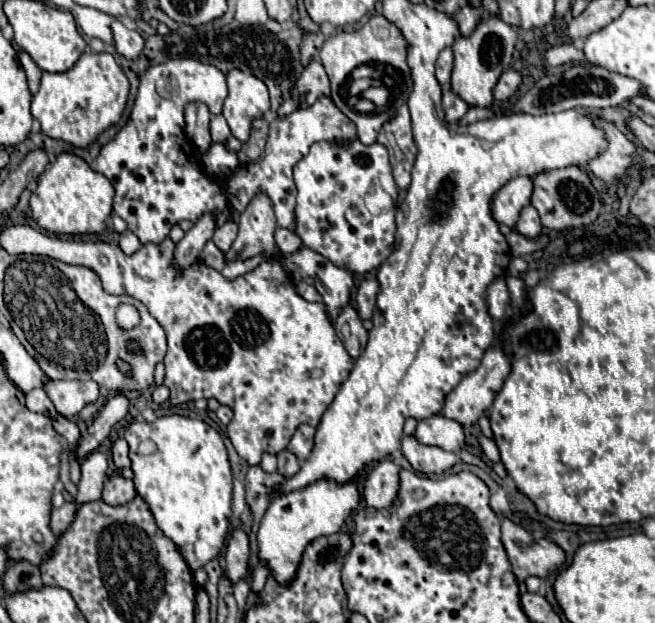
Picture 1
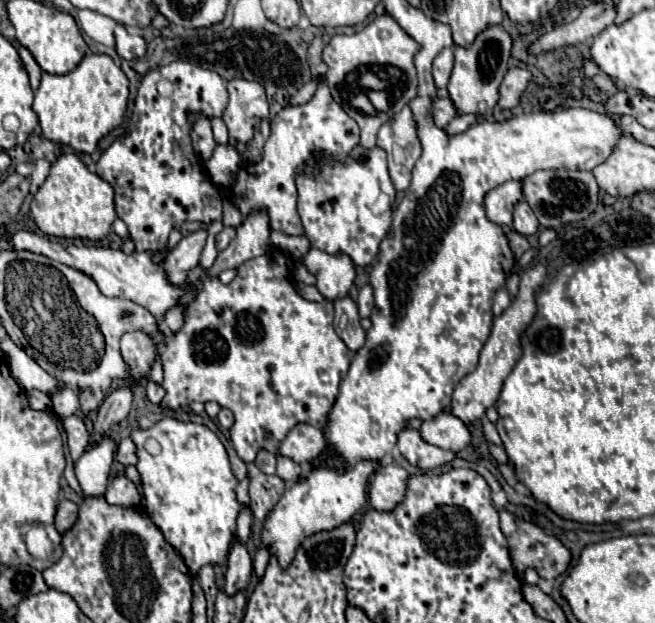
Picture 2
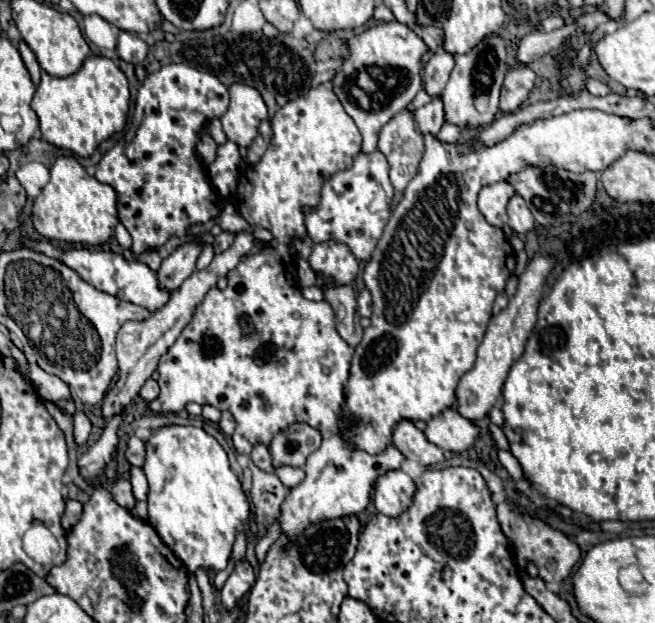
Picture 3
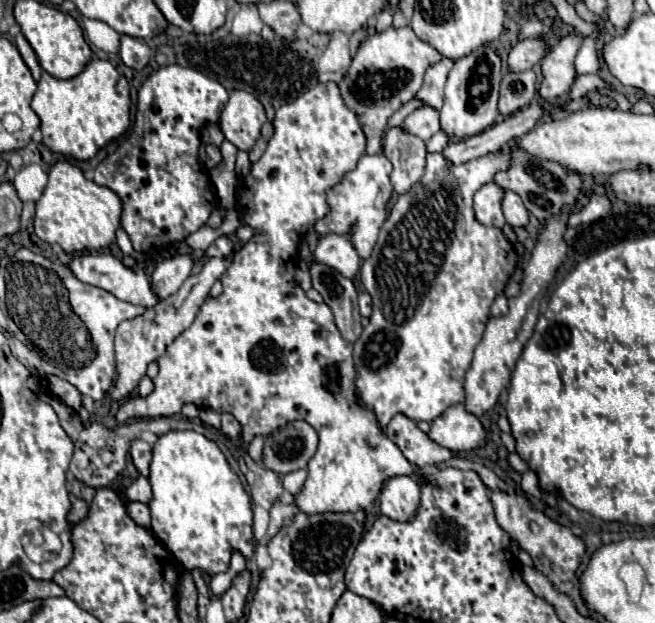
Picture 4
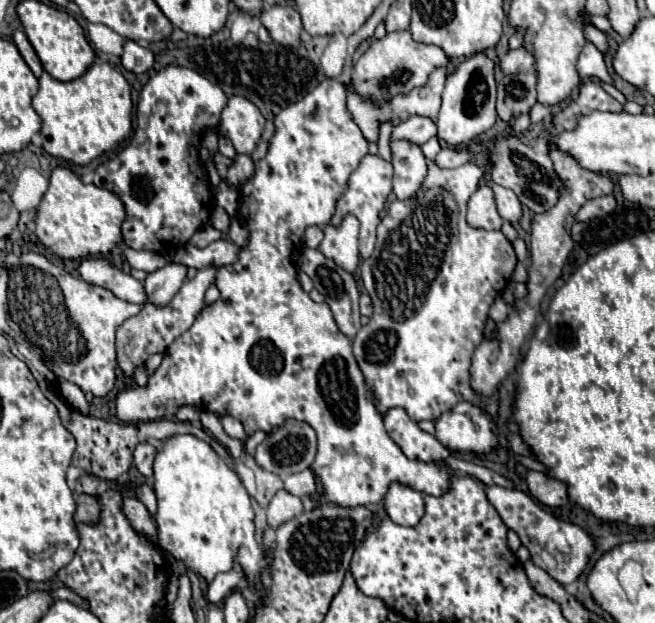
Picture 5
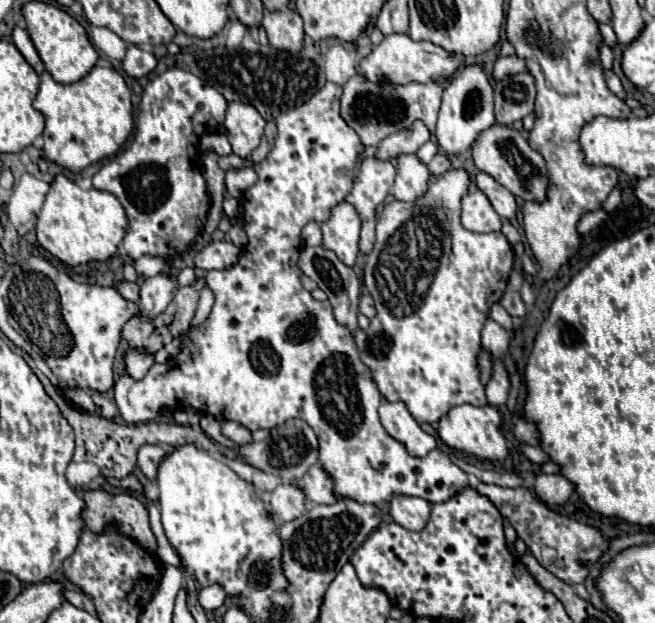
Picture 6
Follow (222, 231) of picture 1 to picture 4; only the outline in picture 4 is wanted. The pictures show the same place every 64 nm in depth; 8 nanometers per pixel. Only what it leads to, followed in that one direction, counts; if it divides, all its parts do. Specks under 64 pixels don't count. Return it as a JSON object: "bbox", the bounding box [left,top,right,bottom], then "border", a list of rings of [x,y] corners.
{"bbox":[206,236,234,256],"border":[[[220,236],[214,240],[214,244],[206,250],[206,256],[228,256],[234,248],[234,242],[228,236]]]}

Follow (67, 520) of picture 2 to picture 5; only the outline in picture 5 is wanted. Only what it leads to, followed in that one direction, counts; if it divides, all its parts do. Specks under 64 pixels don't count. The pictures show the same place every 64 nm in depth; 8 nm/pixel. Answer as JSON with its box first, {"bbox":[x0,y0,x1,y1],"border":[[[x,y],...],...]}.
{"bbox":[74,494,100,524],"border":[[[74,494],[76,500],[76,512],[74,512],[74,522],[88,522],[88,524],[96,524],[98,522],[98,514],[100,514],[100,504],[96,498],[86,496],[86,494]]]}

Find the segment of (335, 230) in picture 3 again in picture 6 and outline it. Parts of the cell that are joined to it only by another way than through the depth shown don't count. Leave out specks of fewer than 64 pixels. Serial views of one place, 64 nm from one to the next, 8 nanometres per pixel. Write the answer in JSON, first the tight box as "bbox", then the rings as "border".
{"bbox":[344,158,394,252],"border":[[[364,158],[360,172],[354,176],[354,186],[344,202],[352,204],[362,220],[360,252],[372,252],[372,240],[376,240],[372,228],[376,226],[376,208],[382,204],[394,182],[394,166],[388,160]]]}

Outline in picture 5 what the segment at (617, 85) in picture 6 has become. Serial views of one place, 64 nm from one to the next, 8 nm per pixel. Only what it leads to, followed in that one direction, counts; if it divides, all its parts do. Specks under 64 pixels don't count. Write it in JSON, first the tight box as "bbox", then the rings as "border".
{"bbox":[576,42,612,82],"border":[[[586,42],[586,46],[582,48],[576,62],[576,70],[580,76],[598,76],[604,82],[612,82],[604,64],[604,56],[592,42]]]}

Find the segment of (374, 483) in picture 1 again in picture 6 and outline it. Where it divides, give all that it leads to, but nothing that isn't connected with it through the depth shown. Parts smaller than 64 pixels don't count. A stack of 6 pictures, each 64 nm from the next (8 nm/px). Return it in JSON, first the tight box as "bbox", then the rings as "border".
{"bbox":[390,496,430,530],"border":[[[394,496],[390,500],[390,516],[408,530],[420,530],[430,516],[430,504],[418,496]]]}

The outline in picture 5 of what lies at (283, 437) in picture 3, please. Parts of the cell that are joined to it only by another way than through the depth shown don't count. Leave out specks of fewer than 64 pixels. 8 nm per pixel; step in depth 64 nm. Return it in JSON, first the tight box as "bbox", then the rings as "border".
{"bbox":[256,420,316,478],"border":[[[288,420],[256,448],[256,462],[268,472],[286,478],[306,470],[316,456],[316,432],[310,424]]]}

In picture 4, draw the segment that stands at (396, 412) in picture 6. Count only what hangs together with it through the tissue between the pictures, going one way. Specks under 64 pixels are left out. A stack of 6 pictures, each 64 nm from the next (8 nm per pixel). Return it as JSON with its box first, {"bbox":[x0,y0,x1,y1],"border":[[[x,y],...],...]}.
{"bbox":[386,414,452,466],"border":[[[398,414],[392,418],[392,422],[386,428],[386,436],[402,450],[402,454],[418,466],[424,464],[440,464],[446,462],[452,452],[432,442],[410,418],[404,414]]]}

